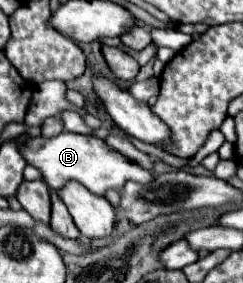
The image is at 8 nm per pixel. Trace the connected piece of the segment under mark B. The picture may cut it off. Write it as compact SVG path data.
M66 130L54 138L34 136L34 138L24 140L20 144L20 154L24 156L24 160L30 166L40 170L42 180L46 182L46 186L50 190L60 188L60 184L64 184L64 180L76 180L76 182L84 184L90 192L104 196L106 190L110 190L110 188L120 190L122 184L126 184L128 180L138 182L138 184L150 184L154 180L154 174L142 170L138 164L124 158L120 152L110 148L104 140L94 138L94 136L70 134Z

